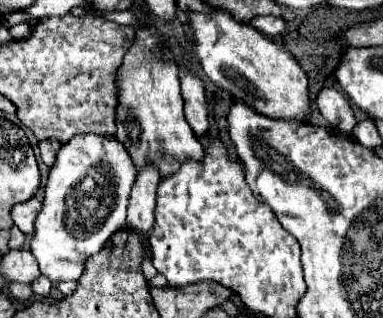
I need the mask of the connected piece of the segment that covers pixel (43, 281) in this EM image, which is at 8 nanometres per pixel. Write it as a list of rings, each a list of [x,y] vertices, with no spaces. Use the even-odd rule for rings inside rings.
[[[39,276],[37,280],[33,280],[31,284],[31,290],[39,296],[49,296],[49,290],[51,290],[51,282],[45,278],[45,276]]]

